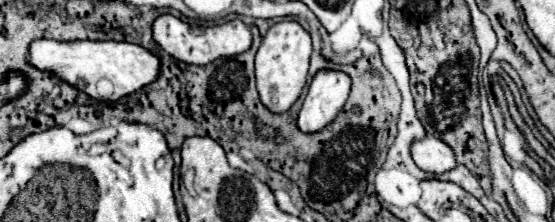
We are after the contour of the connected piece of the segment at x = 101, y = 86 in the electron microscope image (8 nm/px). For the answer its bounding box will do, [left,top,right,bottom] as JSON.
[30,38,160,102]

